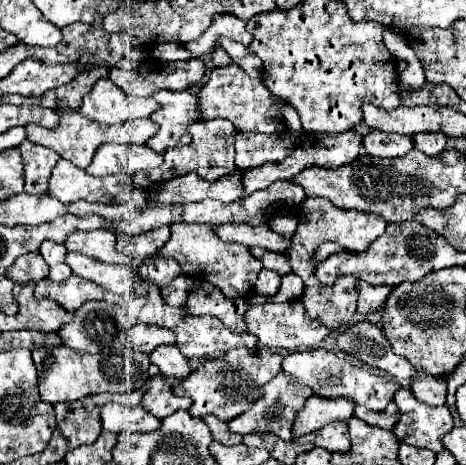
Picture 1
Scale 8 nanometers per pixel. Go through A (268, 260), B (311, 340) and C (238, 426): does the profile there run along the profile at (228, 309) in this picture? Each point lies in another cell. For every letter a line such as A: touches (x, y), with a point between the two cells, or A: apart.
A: apart
B: touches (244, 318)
C: apart

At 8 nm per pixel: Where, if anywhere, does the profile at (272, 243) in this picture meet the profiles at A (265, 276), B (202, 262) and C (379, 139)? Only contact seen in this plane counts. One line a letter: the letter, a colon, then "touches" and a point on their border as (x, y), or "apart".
A: apart
B: touches (227, 241)
C: apart

